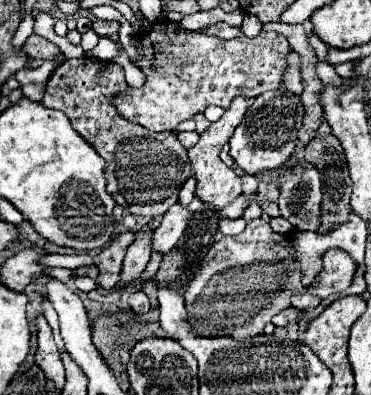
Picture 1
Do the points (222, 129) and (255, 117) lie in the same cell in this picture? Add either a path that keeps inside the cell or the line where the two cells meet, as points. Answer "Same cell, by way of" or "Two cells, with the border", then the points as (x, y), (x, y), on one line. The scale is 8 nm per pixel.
Two cells, with the border (228, 143), (236, 127), (242, 122), (249, 107), (250, 99)

